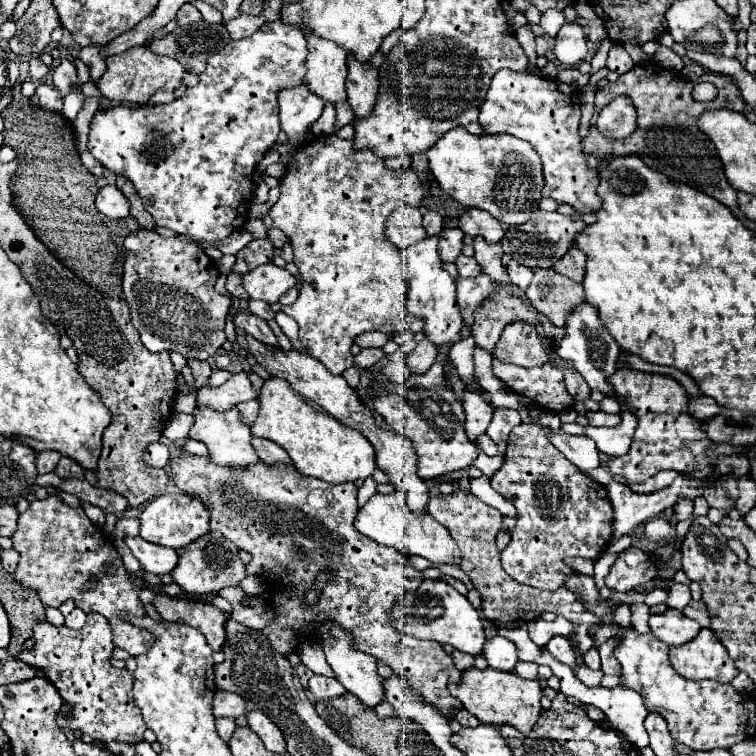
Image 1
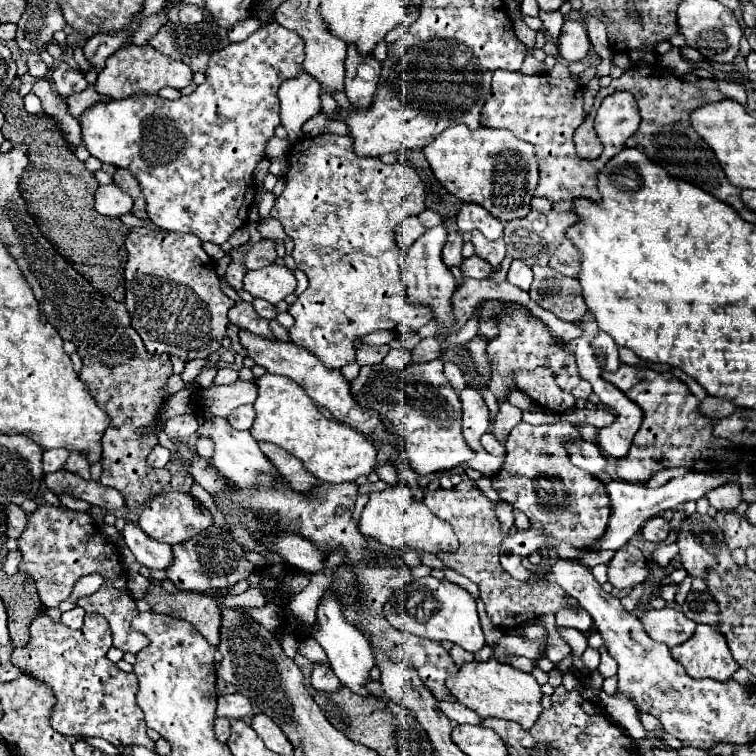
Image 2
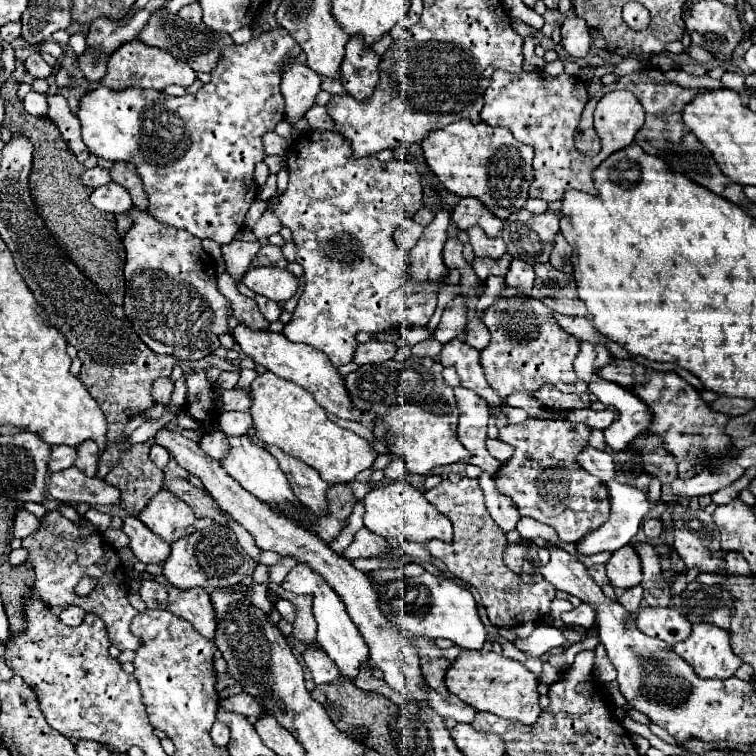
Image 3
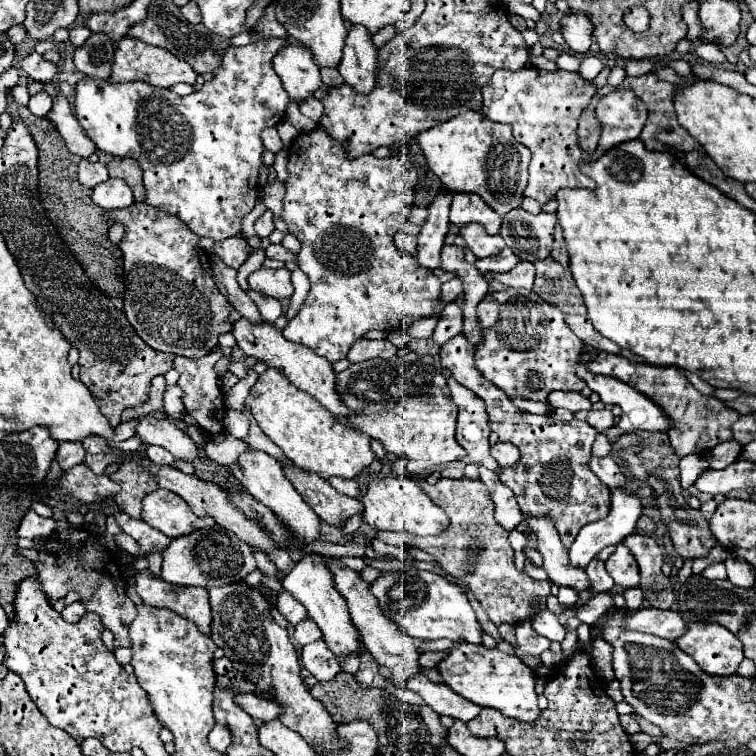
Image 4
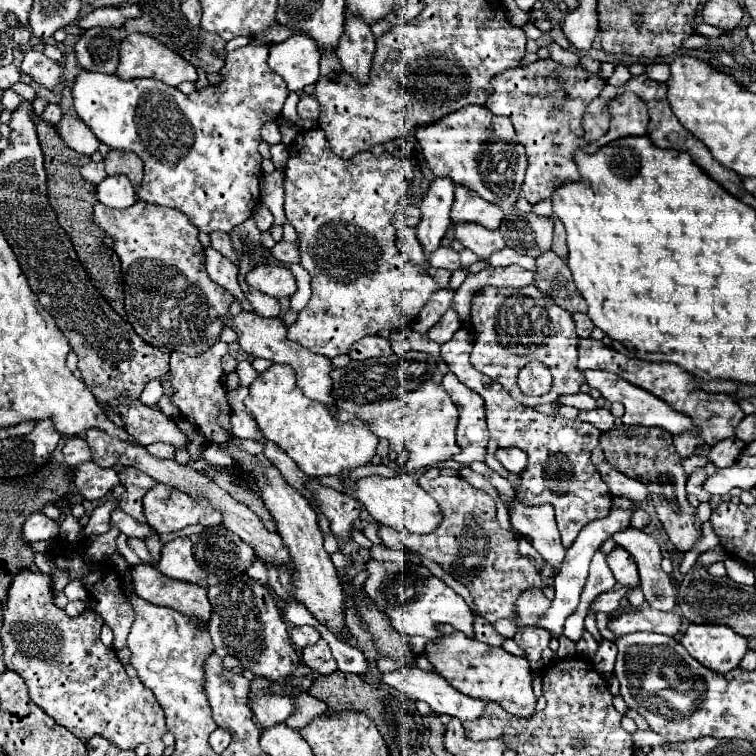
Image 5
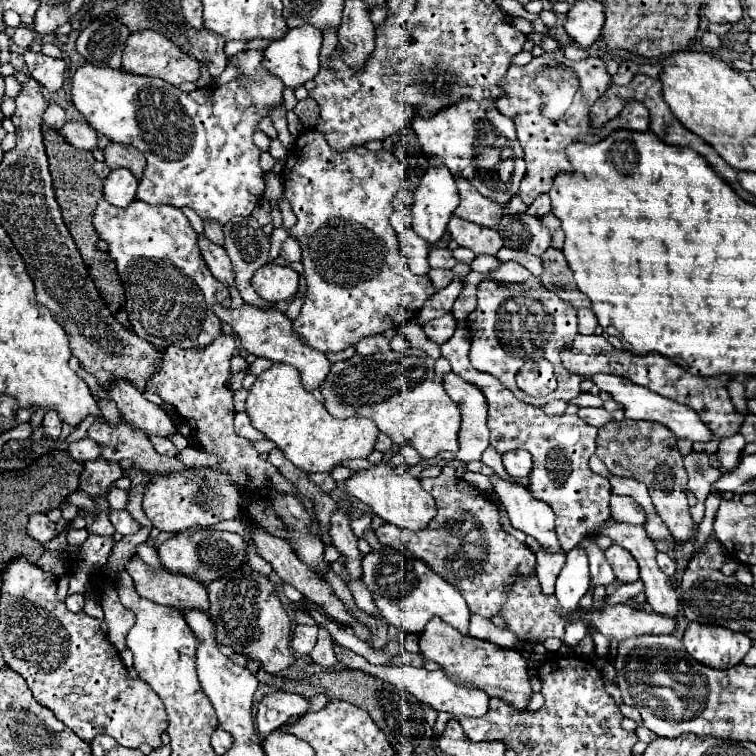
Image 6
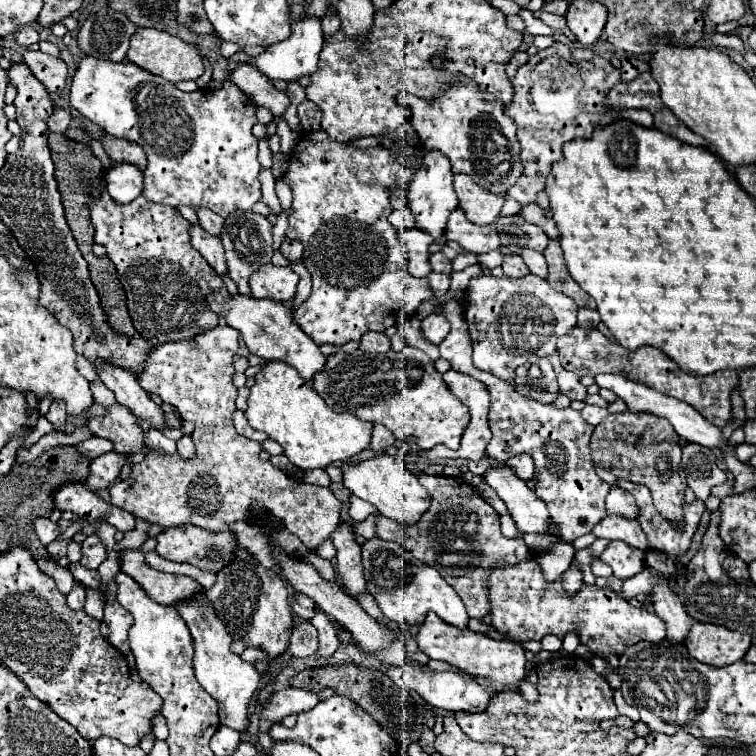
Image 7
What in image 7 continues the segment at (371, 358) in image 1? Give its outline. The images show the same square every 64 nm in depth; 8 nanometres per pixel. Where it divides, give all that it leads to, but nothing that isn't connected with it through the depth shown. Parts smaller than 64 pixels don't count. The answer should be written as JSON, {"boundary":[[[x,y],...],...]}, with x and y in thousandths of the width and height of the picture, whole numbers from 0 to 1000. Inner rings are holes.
{"boundary":[[[487,439],[476,450],[479,466],[513,466],[516,463],[516,447],[508,439]]]}

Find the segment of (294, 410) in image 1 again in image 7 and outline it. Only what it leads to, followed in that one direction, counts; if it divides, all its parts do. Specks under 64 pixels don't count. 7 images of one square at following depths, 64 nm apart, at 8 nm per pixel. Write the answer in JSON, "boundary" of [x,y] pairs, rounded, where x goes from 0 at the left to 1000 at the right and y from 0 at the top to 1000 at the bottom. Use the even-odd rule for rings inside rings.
{"boundary":[[[357,479],[352,487],[347,487],[339,495],[339,505],[331,513],[331,524],[328,524],[328,540],[325,540],[325,553],[331,558],[331,563],[336,569],[347,569],[352,571],[360,582],[365,582],[373,593],[378,606],[394,616],[397,622],[415,622],[415,619],[431,619],[439,611],[450,611],[450,608],[460,608],[471,601],[476,601],[479,595],[484,595],[489,590],[492,582],[492,558],[476,556],[466,548],[442,548],[429,529],[421,524],[421,519],[415,519],[415,513],[399,503],[399,497],[392,492],[392,487],[376,481],[376,479]]]}

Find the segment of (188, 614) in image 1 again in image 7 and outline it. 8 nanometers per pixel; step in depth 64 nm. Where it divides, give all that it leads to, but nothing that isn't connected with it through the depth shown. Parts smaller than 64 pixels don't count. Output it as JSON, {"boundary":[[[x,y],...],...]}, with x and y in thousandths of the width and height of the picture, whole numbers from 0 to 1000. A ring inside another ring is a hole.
{"boundary":[[[185,728],[164,730],[161,754],[175,762],[204,796],[214,802],[230,802],[238,794],[251,794],[254,788],[259,788],[259,783],[267,783],[265,772],[257,765],[220,759],[198,751]]]}

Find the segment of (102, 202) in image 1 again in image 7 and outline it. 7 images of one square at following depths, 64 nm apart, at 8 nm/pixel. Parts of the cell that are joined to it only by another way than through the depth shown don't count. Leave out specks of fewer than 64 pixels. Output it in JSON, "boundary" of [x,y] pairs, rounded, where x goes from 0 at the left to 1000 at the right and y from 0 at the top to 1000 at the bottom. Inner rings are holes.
{"boundary":[[[156,217],[140,230],[140,251],[156,270],[169,270],[188,257],[188,228],[175,217]]]}

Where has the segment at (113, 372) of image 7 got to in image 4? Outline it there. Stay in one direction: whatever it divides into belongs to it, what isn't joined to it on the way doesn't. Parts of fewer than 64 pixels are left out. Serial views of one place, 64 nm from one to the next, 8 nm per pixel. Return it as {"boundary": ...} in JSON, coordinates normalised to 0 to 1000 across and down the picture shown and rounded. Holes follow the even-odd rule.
{"boundary":[[[190,550],[188,558],[180,566],[180,574],[188,579],[190,587],[209,587],[228,598],[233,608],[254,611],[257,606],[270,608],[275,606],[270,598],[259,593],[259,587],[251,582],[249,574],[243,574],[235,563],[225,561],[222,556],[206,556],[198,550]]]}

